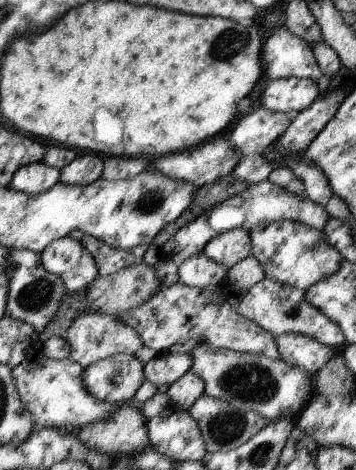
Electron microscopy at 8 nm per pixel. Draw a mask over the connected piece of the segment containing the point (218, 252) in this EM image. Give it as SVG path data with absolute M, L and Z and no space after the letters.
M231 229L211 239L203 254L227 269L252 254L250 233L244 229Z

